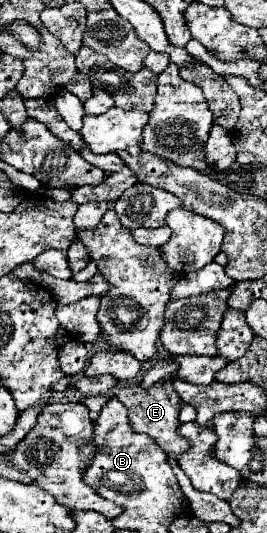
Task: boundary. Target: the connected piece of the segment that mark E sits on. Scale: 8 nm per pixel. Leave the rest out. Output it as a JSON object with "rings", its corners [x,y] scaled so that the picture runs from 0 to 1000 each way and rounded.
{"rings":[[[640,705],[603,709],[596,717],[581,717],[566,728],[536,728],[536,724],[453,724],[431,732],[431,743],[446,754],[461,754],[483,769],[483,788],[498,807],[543,811],[566,822],[588,826],[588,833],[625,848],[625,856],[640,863],[670,863],[670,856],[685,848],[708,848],[708,826],[693,826],[663,803],[670,803],[670,769],[678,769],[678,747],[670,739],[648,732],[648,717]]]}

